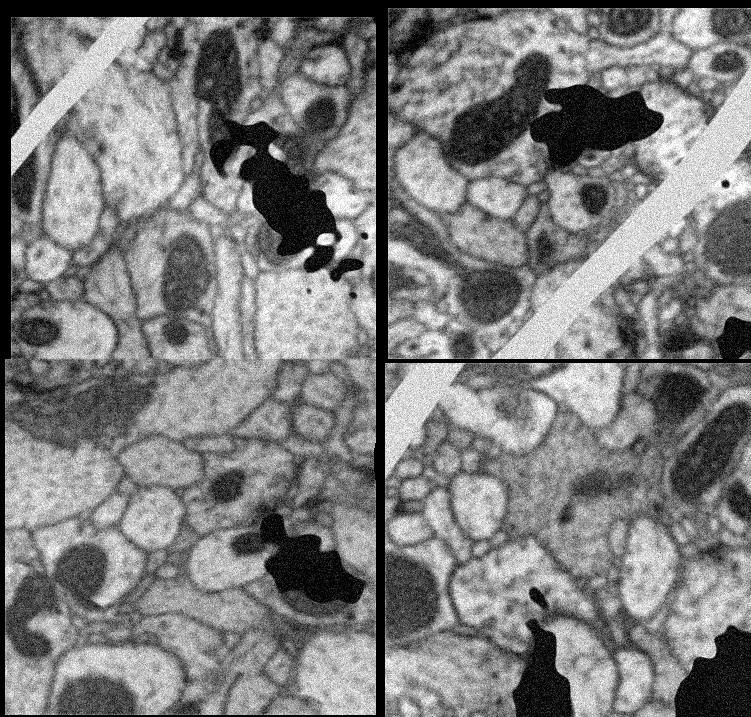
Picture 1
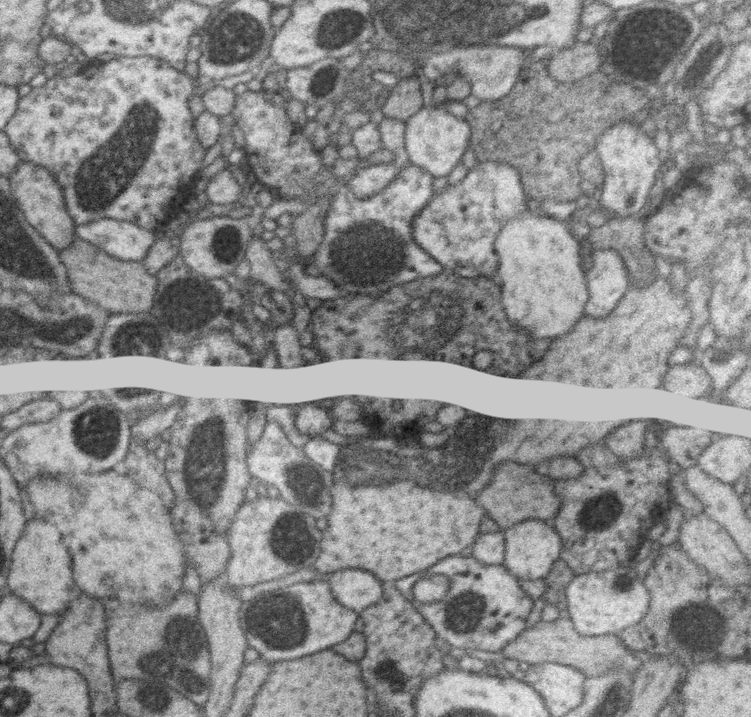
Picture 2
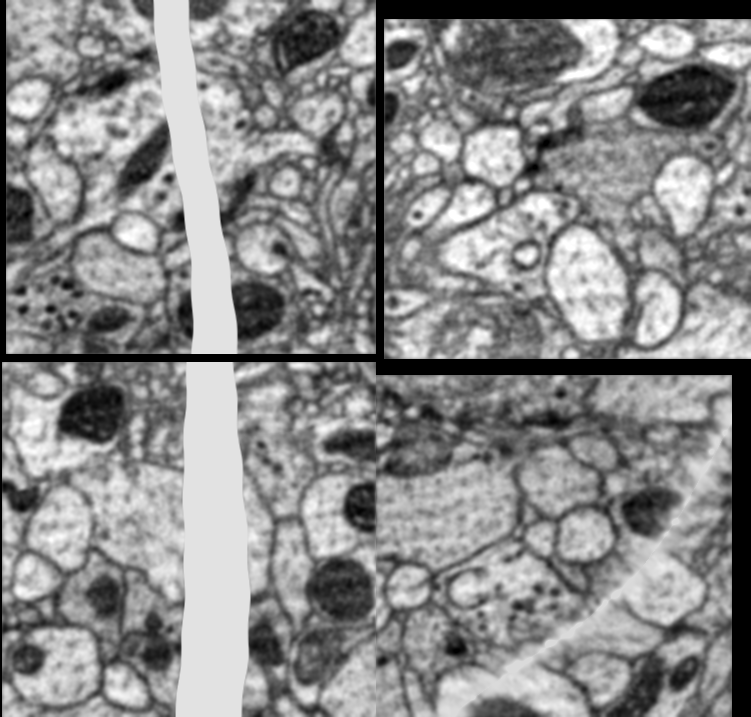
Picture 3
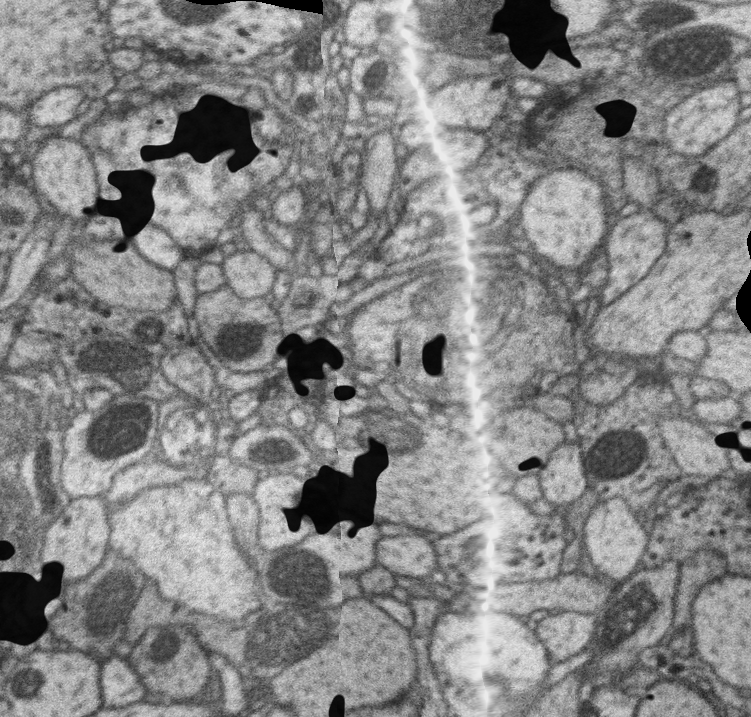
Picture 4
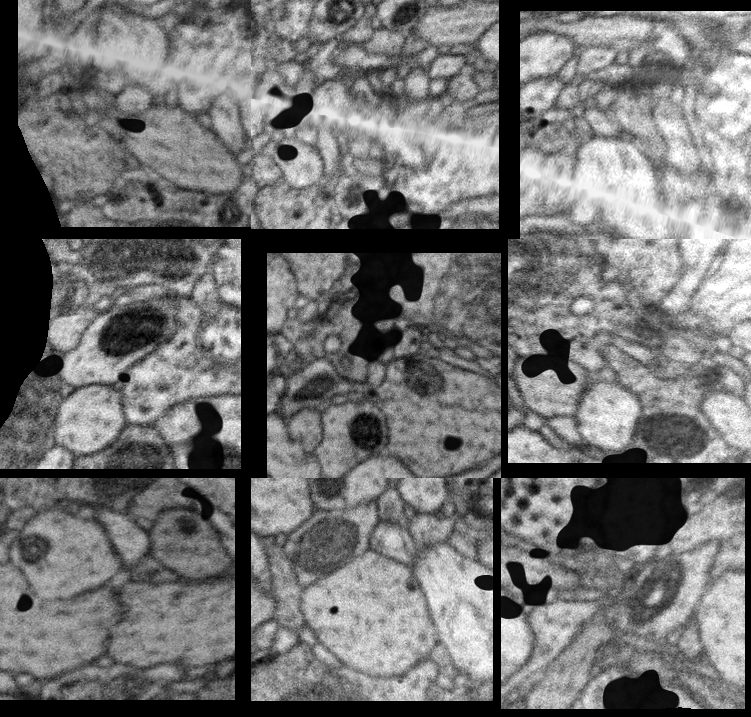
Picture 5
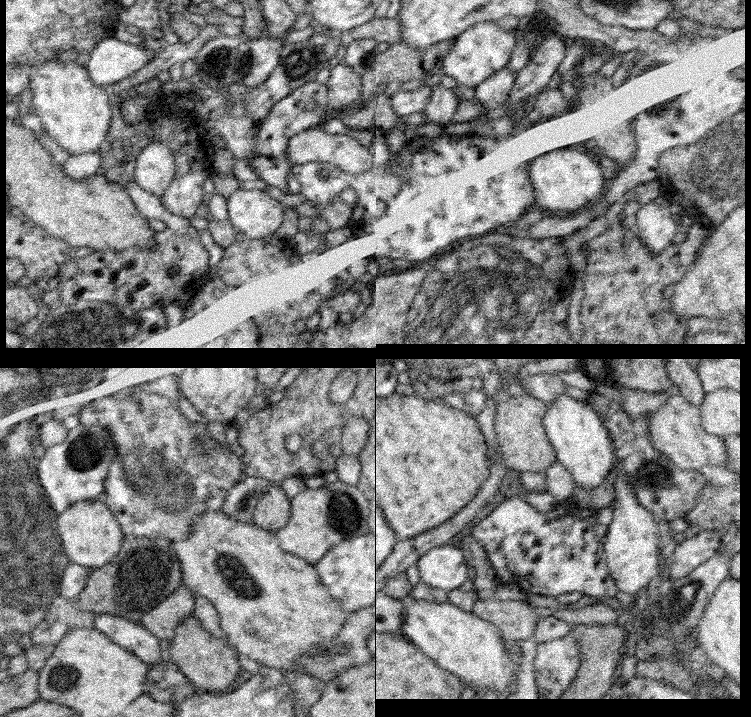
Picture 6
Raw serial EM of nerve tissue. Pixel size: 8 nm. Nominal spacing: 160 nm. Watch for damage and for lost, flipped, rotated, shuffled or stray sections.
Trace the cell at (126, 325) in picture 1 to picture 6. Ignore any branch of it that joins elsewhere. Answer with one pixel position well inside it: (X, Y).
(147, 571)

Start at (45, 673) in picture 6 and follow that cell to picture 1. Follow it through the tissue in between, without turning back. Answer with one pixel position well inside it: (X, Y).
(67, 338)

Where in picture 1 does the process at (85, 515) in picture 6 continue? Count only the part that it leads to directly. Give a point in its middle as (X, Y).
(75, 203)

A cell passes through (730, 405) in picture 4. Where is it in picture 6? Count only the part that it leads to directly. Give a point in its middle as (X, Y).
(726, 414)

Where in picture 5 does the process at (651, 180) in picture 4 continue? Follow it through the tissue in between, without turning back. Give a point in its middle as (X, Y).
(680, 148)

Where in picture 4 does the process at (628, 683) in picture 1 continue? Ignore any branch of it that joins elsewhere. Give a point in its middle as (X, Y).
(637, 241)

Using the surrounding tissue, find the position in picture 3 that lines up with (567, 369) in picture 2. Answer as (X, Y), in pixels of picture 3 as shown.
(621, 401)

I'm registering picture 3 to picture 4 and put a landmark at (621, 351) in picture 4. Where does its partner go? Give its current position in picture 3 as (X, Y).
(650, 400)

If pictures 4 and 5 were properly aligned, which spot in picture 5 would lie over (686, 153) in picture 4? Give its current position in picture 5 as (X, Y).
(736, 147)

